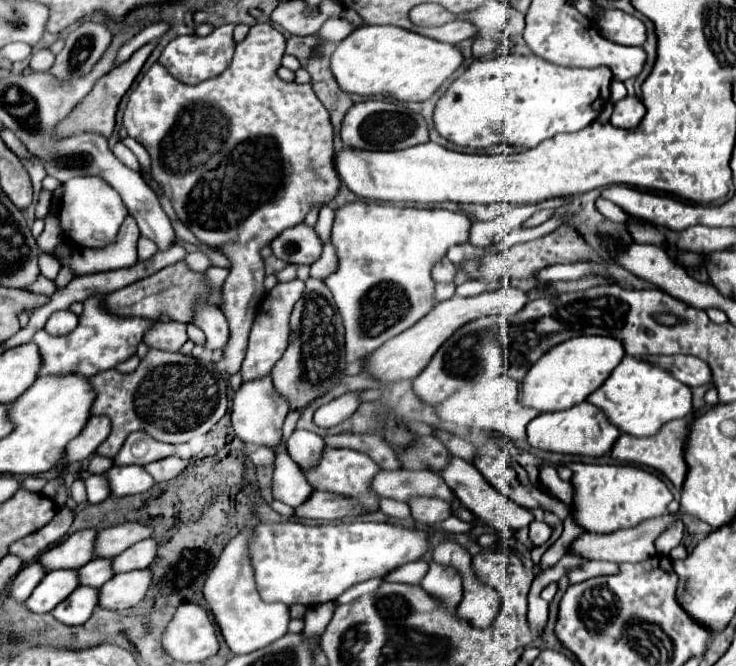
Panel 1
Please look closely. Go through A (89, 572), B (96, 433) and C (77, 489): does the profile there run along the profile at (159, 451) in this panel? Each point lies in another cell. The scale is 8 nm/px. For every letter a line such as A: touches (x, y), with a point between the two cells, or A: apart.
A: apart
B: apart
C: apart

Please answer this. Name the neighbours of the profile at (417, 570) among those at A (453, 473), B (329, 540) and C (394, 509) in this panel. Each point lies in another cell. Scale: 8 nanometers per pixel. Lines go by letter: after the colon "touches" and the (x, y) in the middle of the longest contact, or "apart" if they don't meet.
A: apart
B: touches (401, 565)
C: apart

